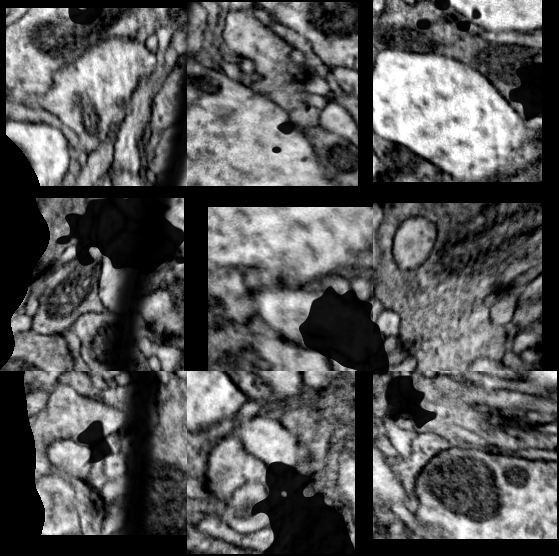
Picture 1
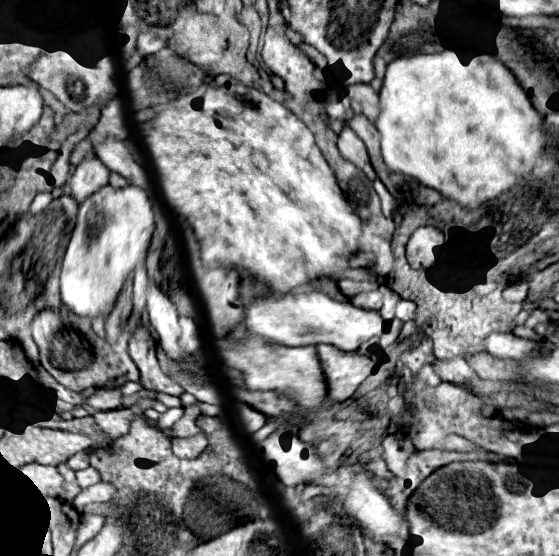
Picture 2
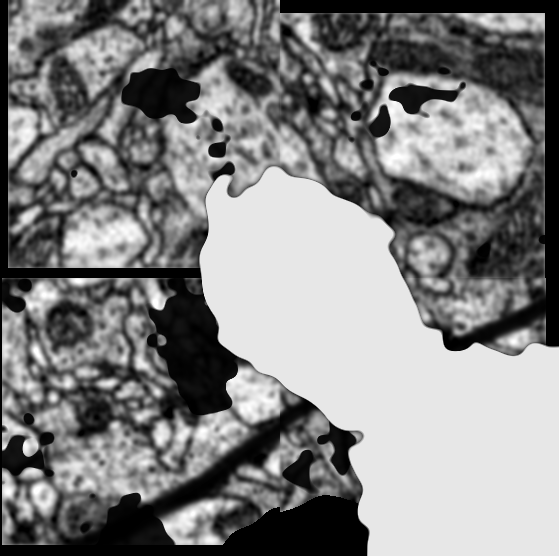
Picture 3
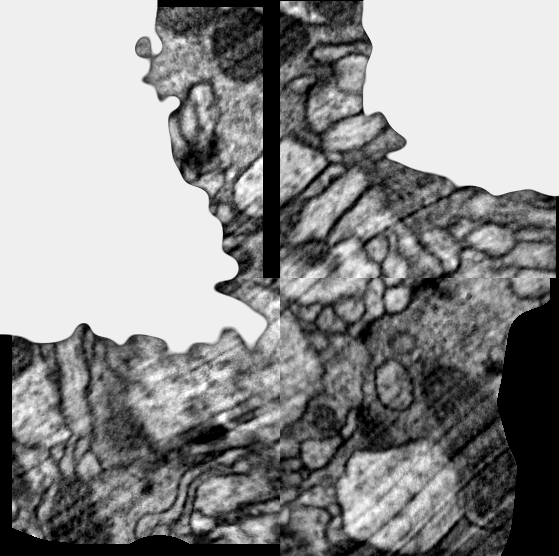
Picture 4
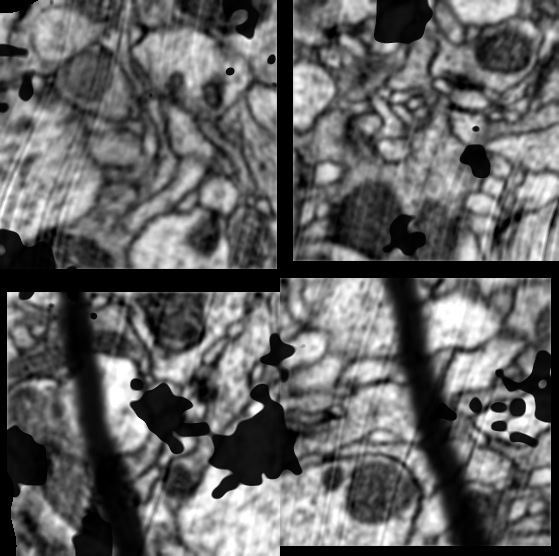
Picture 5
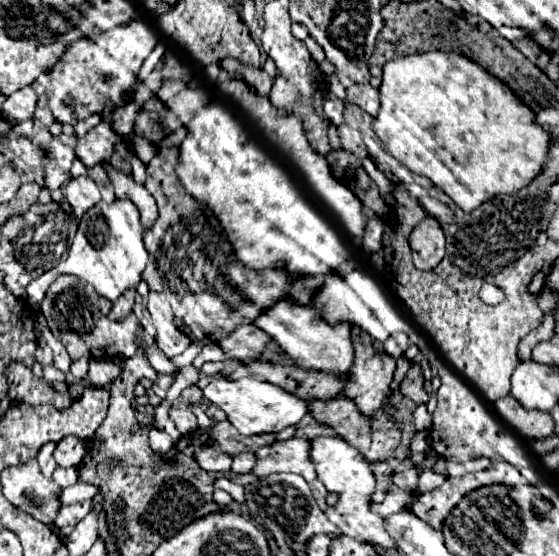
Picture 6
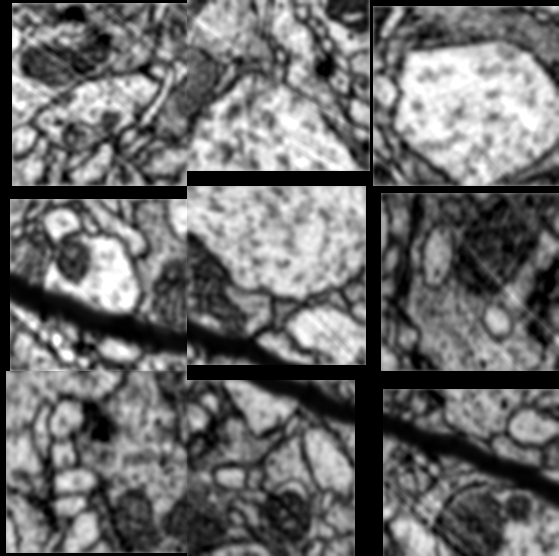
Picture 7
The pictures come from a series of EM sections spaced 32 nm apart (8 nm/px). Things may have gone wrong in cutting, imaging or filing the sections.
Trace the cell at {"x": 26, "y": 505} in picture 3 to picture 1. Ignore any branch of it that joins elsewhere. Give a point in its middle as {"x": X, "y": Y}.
{"x": 98, "y": 478}

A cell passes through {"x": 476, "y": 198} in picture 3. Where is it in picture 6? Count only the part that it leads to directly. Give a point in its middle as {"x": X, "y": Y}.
{"x": 439, "y": 115}

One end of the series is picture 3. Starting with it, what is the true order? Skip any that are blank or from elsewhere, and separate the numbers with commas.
3, 4, 1, 2, 5, 7, 6

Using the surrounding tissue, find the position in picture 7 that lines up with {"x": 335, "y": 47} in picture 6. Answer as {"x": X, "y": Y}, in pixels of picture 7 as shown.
{"x": 339, "y": 20}

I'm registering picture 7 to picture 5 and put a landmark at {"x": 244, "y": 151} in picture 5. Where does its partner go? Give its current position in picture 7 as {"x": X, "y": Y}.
{"x": 42, "y": 177}

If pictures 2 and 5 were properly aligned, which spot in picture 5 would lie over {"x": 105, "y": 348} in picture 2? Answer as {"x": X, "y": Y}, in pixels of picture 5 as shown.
{"x": 465, "y": 48}

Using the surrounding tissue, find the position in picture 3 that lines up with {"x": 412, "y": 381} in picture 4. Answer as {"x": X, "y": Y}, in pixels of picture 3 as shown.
{"x": 452, "y": 269}

